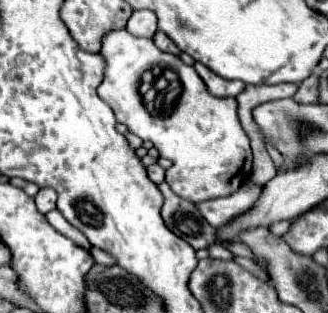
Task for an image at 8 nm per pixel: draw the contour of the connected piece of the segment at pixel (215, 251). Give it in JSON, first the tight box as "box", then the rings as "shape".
{"box":[208,243,234,260],"shape":[[[214,243],[208,247],[209,256],[212,259],[233,260],[234,255],[224,246]]]}

